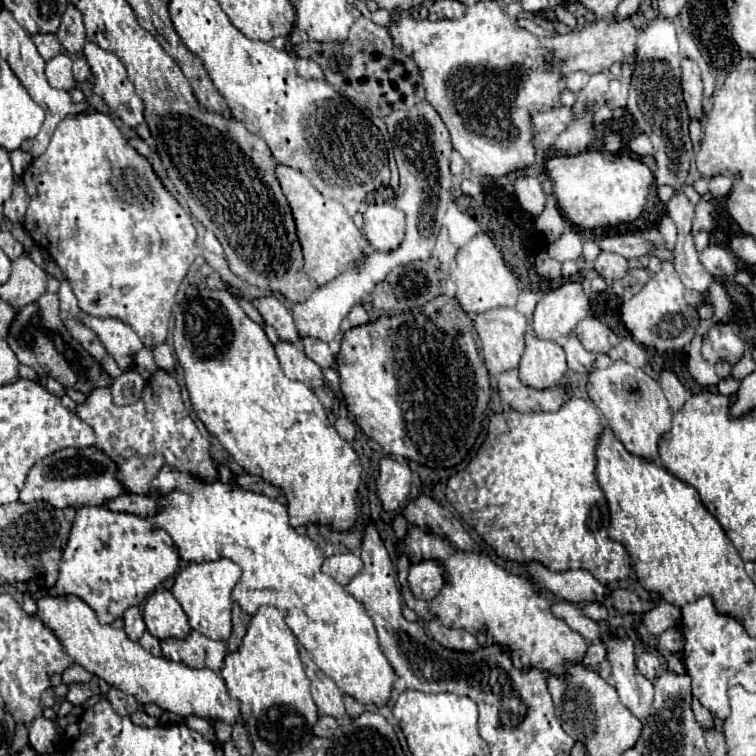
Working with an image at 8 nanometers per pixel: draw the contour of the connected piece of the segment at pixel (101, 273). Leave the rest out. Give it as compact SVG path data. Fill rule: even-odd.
M91 111L91 113L85 113L85 115L77 115L77 117L65 117L57 125L57 129L55 129L55 133L53 133L53 137L49 141L47 151L41 157L33 159L29 171L31 173L23 175L27 193L31 197L23 227L29 233L29 237L39 247L43 247L57 261L57 265L63 269L63 273L65 273L65 277L67 277L67 281L69 281L69 285L71 285L71 289L73 289L73 293L75 293L75 297L79 301L79 309L89 313L89 315L93 315L93 317L103 317L103 319L105 317L113 317L113 319L123 321L125 325L129 325L141 337L141 341L145 343L147 349L155 349L157 345L163 345L165 339L167 339L167 327L169 327L169 317L171 317L171 309L173 309L173 303L175 303L175 293L177 293L183 277L187 275L187 269L195 261L193 249L195 249L197 229L193 227L193 217L163 187L159 177L153 173L149 161L145 157L141 157L127 143L127 139L121 135L121 131L113 123L113 119L109 115L105 115L105 113L99 113L99 111Z

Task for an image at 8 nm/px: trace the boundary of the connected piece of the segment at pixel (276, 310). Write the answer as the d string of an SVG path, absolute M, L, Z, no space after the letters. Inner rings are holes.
M275 295L251 299L251 303L257 307L263 321L267 325L271 325L283 341L289 341L289 343L299 341L299 333L297 333L297 327L295 327L295 321L293 321L289 309Z

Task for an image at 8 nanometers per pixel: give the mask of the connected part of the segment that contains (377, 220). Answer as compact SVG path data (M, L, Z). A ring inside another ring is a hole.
M375 203L365 209L365 235L375 251L393 251L405 237L405 213L391 203Z

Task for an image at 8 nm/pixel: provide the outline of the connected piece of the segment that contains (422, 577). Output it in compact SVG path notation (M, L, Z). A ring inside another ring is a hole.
M419 561L409 569L409 589L417 599L431 601L443 587L443 567L435 561Z

